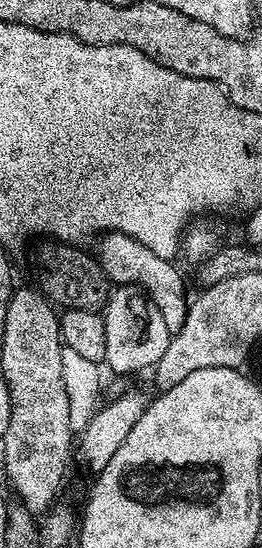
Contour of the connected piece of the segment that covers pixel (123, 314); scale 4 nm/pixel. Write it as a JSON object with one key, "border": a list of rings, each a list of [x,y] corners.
{"border":[[[118,285],[108,297],[103,308],[106,326],[105,364],[119,374],[131,374],[145,368],[154,367],[167,350],[172,338],[163,318],[155,314],[155,320],[141,320],[139,312],[131,312],[133,306],[143,306],[141,295],[145,293],[139,285]]]}

